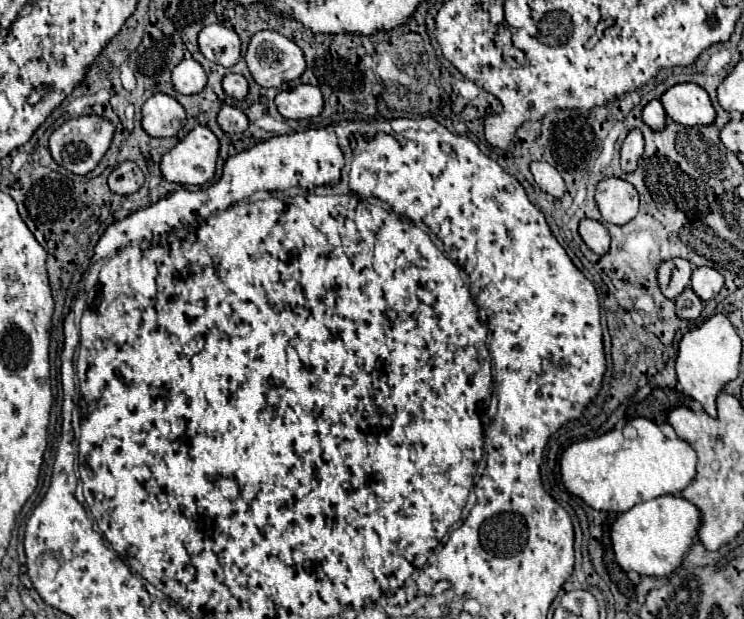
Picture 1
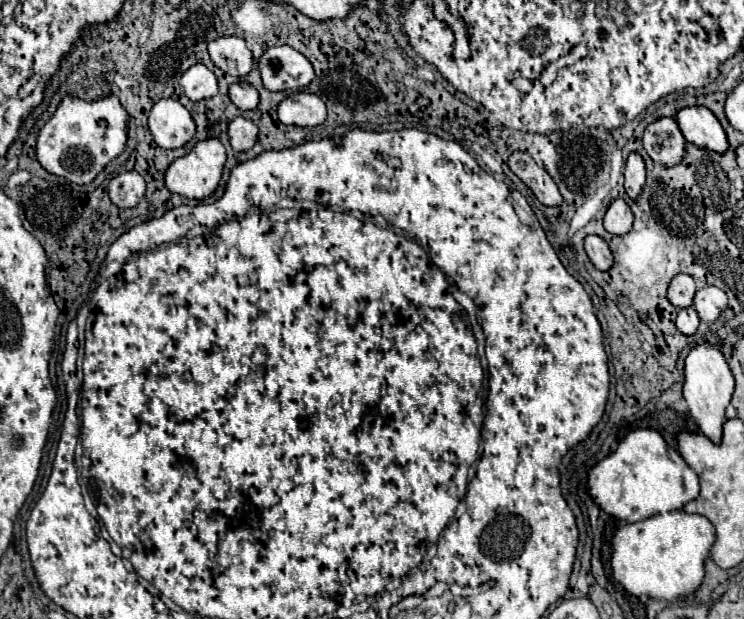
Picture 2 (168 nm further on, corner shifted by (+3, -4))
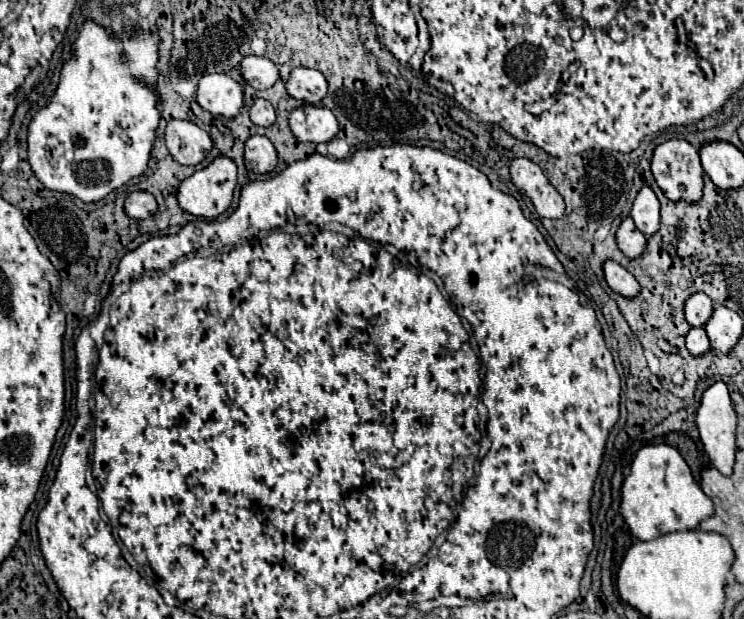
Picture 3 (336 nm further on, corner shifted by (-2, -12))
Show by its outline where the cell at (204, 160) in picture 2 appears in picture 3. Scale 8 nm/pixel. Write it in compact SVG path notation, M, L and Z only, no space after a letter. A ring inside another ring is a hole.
M217 156L209 166L197 170L193 176L185 178L179 188L177 188L177 200L179 206L193 214L193 216L201 216L201 218L217 218L219 214L223 214L231 200L233 200L233 190L237 184L237 166L231 158L227 156Z

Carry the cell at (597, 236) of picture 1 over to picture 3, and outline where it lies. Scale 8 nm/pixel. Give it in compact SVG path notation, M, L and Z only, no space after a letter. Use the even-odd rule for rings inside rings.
M615 260L603 262L603 276L609 284L609 288L621 296L635 296L639 292L639 282Z

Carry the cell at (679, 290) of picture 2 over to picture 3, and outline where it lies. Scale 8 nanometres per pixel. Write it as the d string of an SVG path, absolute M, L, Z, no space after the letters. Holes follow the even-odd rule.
M695 292L693 296L689 296L689 300L685 300L685 318L695 328L705 326L711 312L713 312L713 302L703 292Z

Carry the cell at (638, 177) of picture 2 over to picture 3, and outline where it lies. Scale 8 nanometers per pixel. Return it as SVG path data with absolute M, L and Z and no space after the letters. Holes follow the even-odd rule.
M647 184L641 186L641 190L633 202L631 218L633 218L635 226L645 236L651 236L657 232L657 228L659 228L659 200L657 200L655 192L651 190L651 186L647 186Z

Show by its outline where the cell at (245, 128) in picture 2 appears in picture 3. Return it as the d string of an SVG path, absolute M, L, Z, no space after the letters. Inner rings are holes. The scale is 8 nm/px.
M249 136L245 140L245 166L255 174L271 172L277 164L277 152L267 136Z

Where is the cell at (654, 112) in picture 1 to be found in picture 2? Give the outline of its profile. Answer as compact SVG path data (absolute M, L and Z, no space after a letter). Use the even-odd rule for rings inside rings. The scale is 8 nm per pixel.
M660 118L644 132L644 150L660 166L676 166L686 156L686 140L674 118Z

